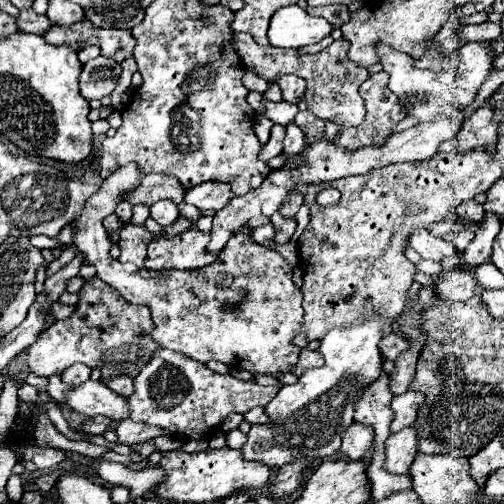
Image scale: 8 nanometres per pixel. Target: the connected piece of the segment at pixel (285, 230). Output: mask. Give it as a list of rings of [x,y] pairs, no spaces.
[[[275,213],[271,217],[271,223],[275,225],[275,231],[277,231],[275,233],[277,243],[287,243],[291,239],[291,235],[295,233],[295,229],[297,229],[297,221],[295,219],[287,219],[281,213]]]

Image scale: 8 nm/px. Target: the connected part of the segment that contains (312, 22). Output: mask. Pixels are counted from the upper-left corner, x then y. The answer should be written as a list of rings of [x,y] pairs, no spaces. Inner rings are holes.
[[[299,5],[281,7],[275,11],[269,23],[269,43],[273,47],[297,49],[311,45],[331,35],[333,25],[323,17],[313,17]]]

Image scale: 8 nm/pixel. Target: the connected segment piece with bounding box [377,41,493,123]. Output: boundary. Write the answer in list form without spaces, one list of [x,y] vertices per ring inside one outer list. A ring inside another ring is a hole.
[[[481,41],[481,43],[467,43],[461,49],[455,51],[455,65],[453,69],[457,71],[457,79],[453,83],[441,83],[437,81],[437,73],[429,71],[429,69],[417,69],[413,59],[407,53],[395,51],[393,47],[385,47],[385,45],[377,45],[377,53],[381,57],[381,65],[383,69],[391,75],[389,79],[389,91],[395,93],[401,101],[405,101],[403,105],[403,113],[407,117],[415,117],[419,123],[431,121],[437,115],[441,115],[441,111],[447,105],[457,105],[459,109],[465,109],[467,105],[473,103],[479,87],[487,81],[491,69],[493,69],[493,57],[489,55],[489,47],[491,41]]]

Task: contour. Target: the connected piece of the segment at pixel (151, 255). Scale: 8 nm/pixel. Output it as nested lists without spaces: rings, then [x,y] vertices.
[[[195,227],[173,239],[155,239],[149,243],[147,269],[201,269],[217,261],[219,253],[207,249],[211,235]]]

